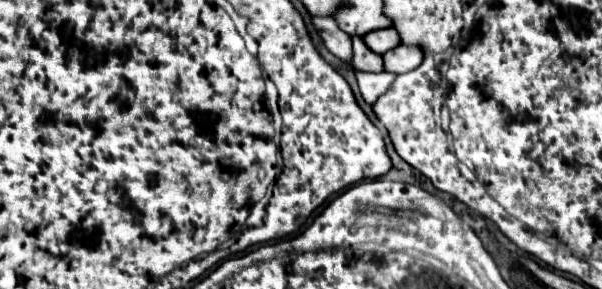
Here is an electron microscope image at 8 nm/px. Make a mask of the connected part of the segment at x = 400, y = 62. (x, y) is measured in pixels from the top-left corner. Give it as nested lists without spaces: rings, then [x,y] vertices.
[[[401,44],[401,46],[385,52],[383,60],[385,60],[385,70],[387,72],[405,74],[405,72],[415,70],[421,64],[423,56],[421,56],[421,48],[413,48],[413,46]]]

